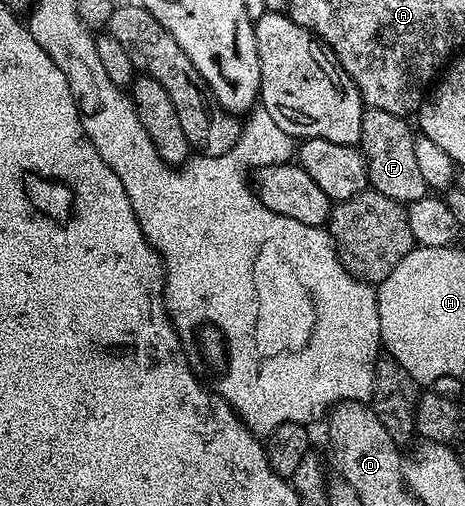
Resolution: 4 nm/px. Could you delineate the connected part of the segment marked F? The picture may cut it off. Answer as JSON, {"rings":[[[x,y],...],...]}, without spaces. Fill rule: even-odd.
{"rings":[[[365,109],[362,116],[362,136],[358,143],[358,149],[368,165],[369,187],[401,204],[422,200],[429,193],[426,180],[422,180],[422,171],[418,168],[418,159],[414,152],[417,135],[414,130],[412,134],[408,122],[407,117],[398,114]]]}

